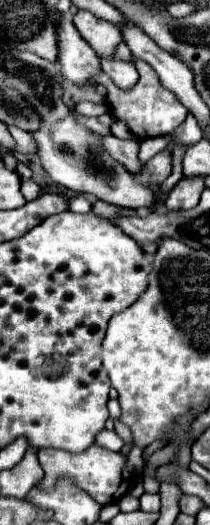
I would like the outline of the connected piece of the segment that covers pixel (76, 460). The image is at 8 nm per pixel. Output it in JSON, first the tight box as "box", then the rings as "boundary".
{"box":[39,444,133,506],"boundary":[[[97,444],[89,446],[87,450],[75,454],[75,452],[65,452],[65,450],[57,450],[57,448],[41,448],[39,454],[39,464],[45,470],[45,478],[39,486],[49,488],[57,482],[57,478],[61,476],[71,476],[75,480],[75,484],[85,490],[97,504],[107,506],[113,502],[119,502],[121,496],[127,494],[127,490],[133,486],[133,474],[127,468],[127,456],[121,452],[111,452],[107,448],[101,448]]]}

